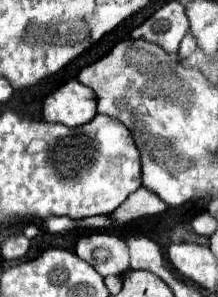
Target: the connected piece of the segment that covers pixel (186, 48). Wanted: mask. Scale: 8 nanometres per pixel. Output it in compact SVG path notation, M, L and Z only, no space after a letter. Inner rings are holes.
M188 32L180 44L180 50L178 50L178 56L184 60L188 54L192 54L196 48L196 38L192 36L192 32Z

